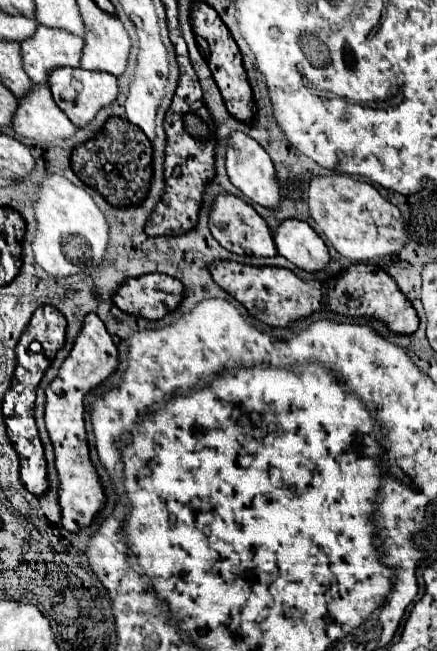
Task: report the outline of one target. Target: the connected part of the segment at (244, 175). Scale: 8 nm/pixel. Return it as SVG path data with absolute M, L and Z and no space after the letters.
M230 133L228 137L228 147L226 147L226 171L230 181L254 203L260 203L264 207L276 207L280 203L280 193L278 193L278 181L276 181L276 171L274 165L268 157L268 153L246 133Z

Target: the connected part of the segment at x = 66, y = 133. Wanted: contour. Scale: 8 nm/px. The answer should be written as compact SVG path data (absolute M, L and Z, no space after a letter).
M32 85L32 89L18 99L12 127L20 137L36 141L68 139L76 133L72 121L68 121L66 113L54 103L48 85Z

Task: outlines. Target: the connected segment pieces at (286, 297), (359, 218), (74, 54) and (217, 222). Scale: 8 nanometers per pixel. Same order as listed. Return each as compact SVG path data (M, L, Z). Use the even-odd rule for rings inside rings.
M212 261L212 279L236 297L256 319L272 327L288 327L292 321L322 309L322 289L318 281L302 281L284 267L254 267L236 261Z
M332 173L324 177L312 177L308 193L312 219L340 255L352 261L368 261L376 257L386 257L390 255L390 251L394 253L406 245L408 235L398 207L386 201L372 183L358 181L349 175Z
M38 25L28 41L20 43L22 65L26 75L36 83L46 83L48 73L56 67L78 67L84 41L64 29Z
M220 193L214 199L212 211L210 211L210 231L214 239L226 247L228 251L236 255L254 255L254 257L274 257L276 245L272 239L272 231L268 229L266 221L254 211L254 207L234 195Z

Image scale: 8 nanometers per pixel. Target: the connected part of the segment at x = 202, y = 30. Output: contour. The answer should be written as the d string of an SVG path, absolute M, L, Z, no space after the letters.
M196 1L196 5L192 5L192 13L190 13L190 23L192 29L196 33L196 37L200 37L200 53L204 55L204 43L206 43L206 63L210 65L212 77L224 97L226 109L230 111L230 115L234 115L236 119L250 123L254 117L254 101L252 101L252 89L248 85L246 79L246 71L242 67L242 55L238 51L236 41L232 39L230 31L226 29L226 25L222 23L222 19L218 17L218 13L206 5L204 1Z

